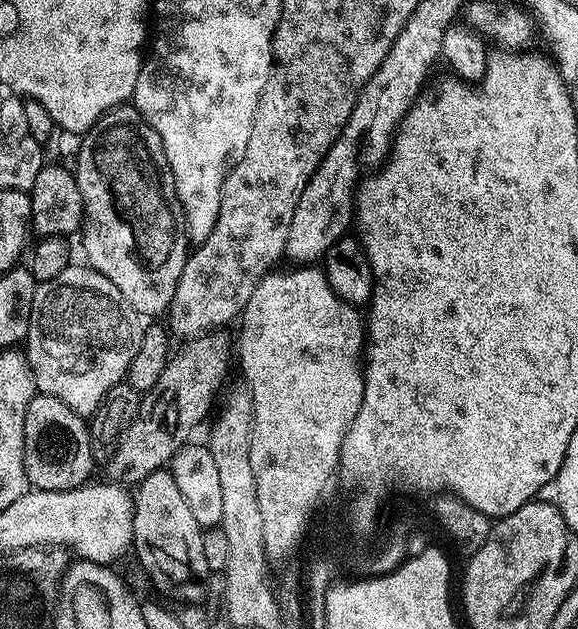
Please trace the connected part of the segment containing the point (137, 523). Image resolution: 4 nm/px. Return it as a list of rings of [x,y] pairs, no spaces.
[[[165,468],[156,470],[136,485],[136,491],[132,500],[134,503],[134,518],[132,519],[132,531],[134,540],[132,542],[132,553],[138,556],[144,572],[150,576],[155,587],[170,597],[175,597],[178,603],[201,602],[205,595],[206,577],[211,576],[208,563],[204,560],[204,529],[198,525],[195,516],[192,515],[188,501],[180,493],[176,485],[176,479],[170,471]]]

